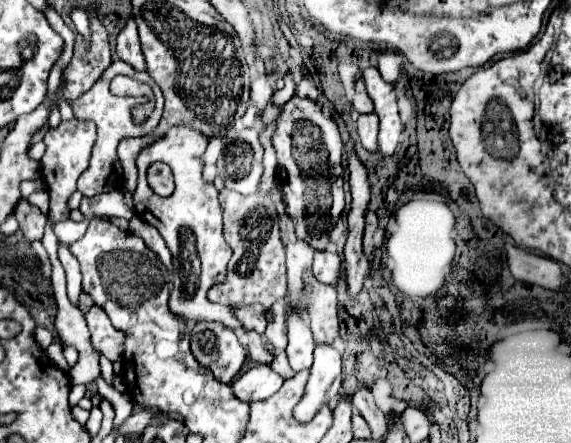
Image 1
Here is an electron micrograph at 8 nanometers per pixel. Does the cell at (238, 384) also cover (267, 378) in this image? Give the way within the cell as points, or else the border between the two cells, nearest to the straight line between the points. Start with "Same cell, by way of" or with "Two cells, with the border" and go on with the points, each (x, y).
Same cell, by way of (252, 384)

